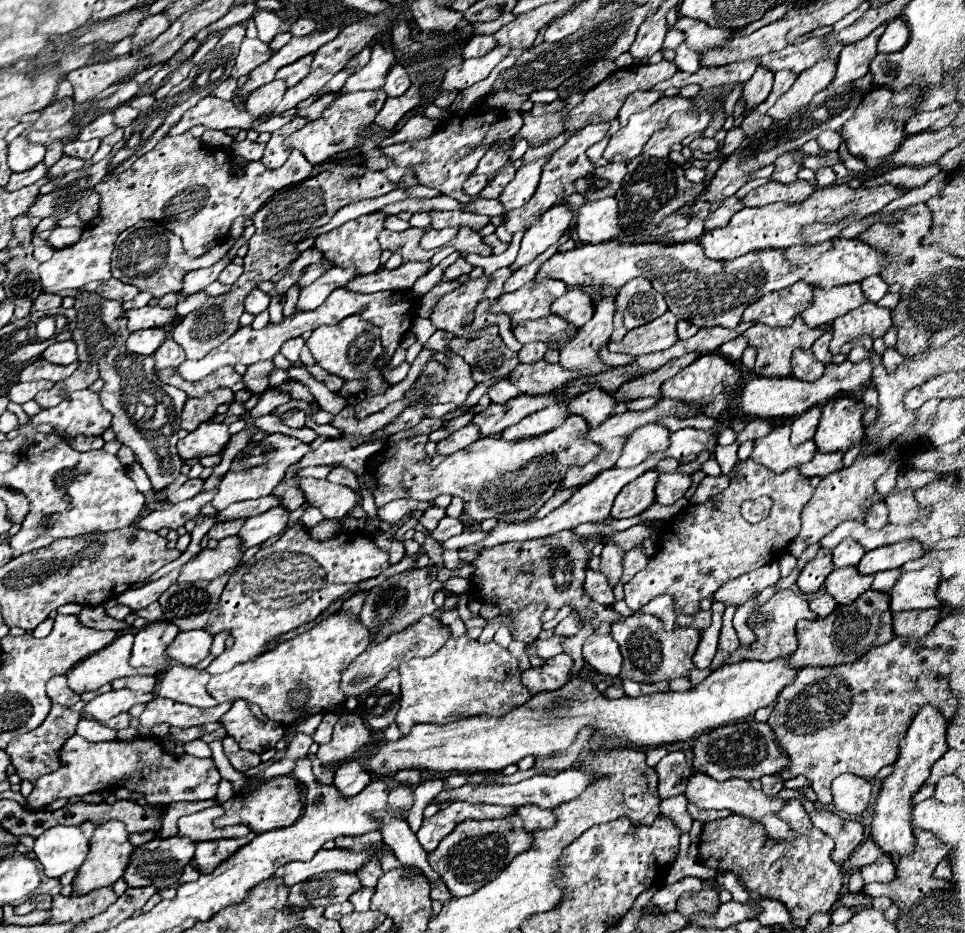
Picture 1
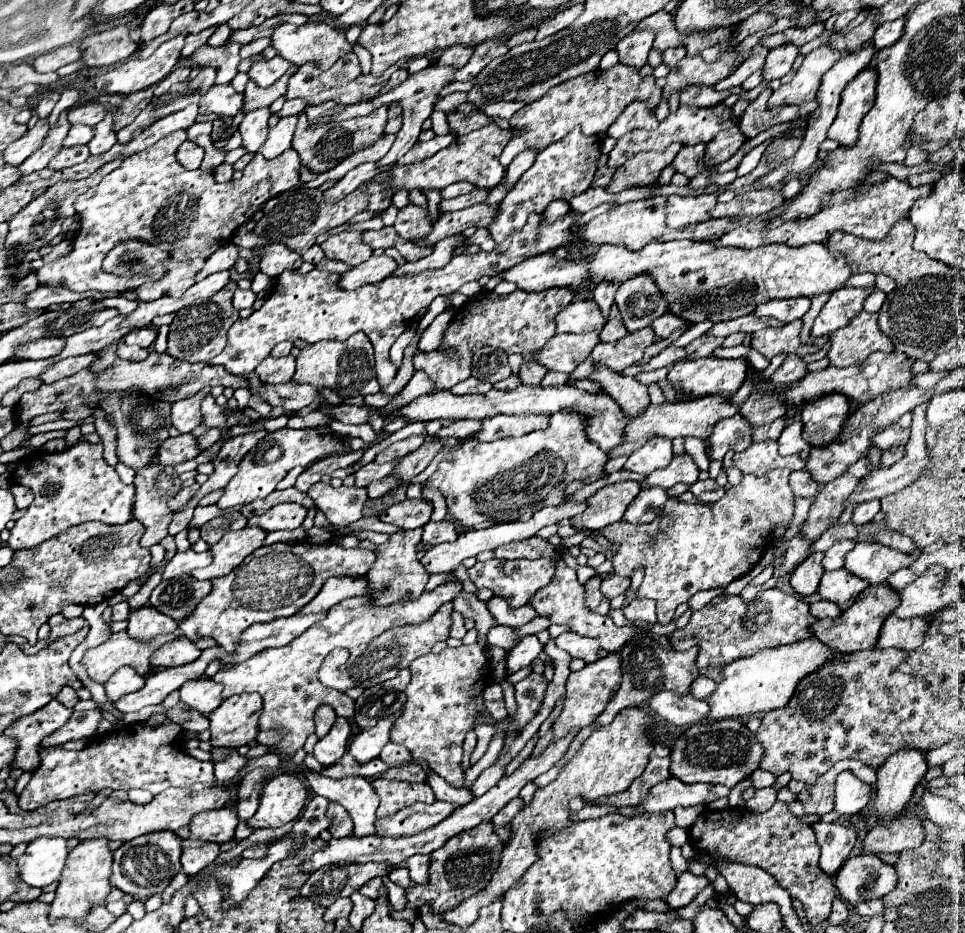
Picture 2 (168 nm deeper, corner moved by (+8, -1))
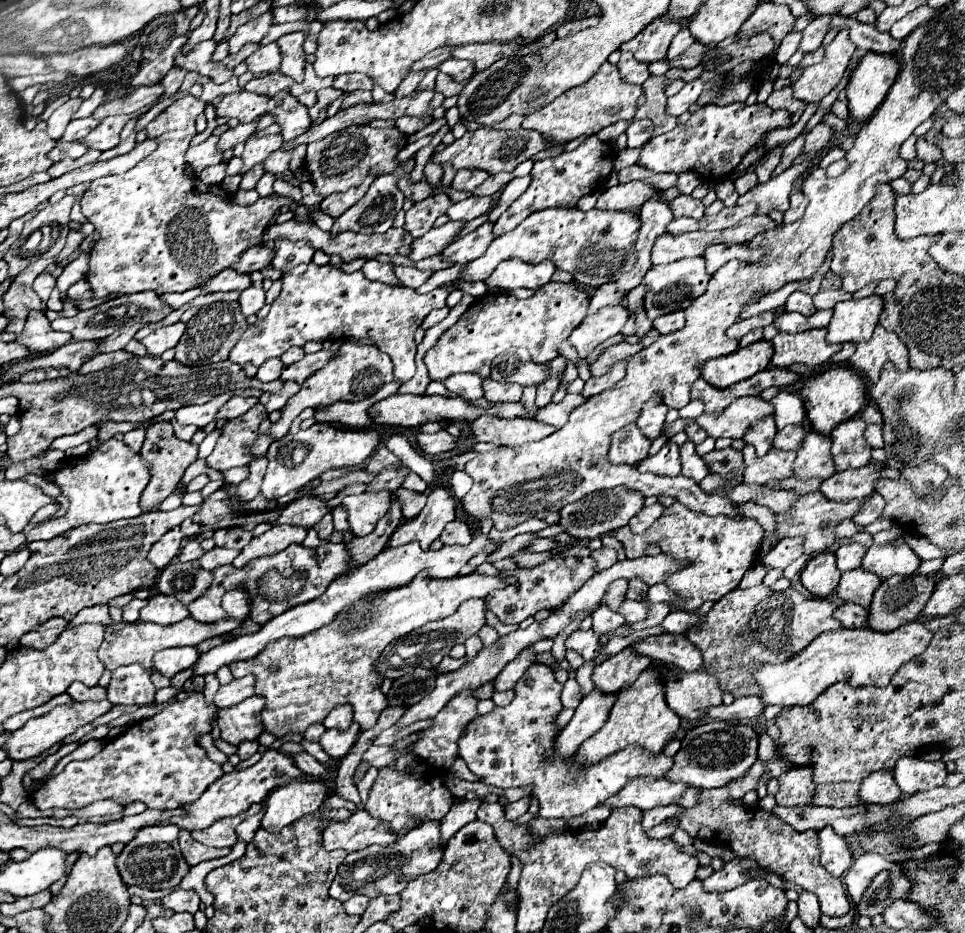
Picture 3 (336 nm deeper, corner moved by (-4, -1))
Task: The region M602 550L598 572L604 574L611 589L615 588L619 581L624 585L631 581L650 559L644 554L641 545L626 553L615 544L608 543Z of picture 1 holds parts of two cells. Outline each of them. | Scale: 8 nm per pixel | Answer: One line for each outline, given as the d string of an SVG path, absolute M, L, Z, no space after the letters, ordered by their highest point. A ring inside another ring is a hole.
M611 543L605 544L602 550L598 572L604 574L608 580L609 587L613 589L621 579L623 573L623 555L626 552L623 552L618 546Z
M641 545L631 548L623 555L622 567L623 573L620 579L621 584L627 584L637 572L641 571L649 561L649 557L644 554Z

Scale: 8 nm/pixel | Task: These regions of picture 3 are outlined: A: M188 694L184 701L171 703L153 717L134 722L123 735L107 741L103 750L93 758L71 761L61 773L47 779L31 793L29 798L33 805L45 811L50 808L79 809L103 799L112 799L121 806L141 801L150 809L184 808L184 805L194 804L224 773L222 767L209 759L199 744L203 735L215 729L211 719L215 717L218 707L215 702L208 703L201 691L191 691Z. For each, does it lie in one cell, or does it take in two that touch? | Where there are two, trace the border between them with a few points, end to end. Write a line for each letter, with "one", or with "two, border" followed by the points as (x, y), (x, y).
A: one

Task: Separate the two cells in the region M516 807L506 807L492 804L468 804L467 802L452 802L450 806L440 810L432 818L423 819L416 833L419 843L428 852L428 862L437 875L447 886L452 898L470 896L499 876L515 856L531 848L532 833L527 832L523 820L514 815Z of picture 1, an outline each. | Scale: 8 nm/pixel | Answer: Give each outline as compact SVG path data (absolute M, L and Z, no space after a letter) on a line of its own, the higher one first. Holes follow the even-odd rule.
M452 802L450 806L440 810L432 818L423 819L416 833L419 843L425 852L433 852L443 838L453 832L460 822L466 820L498 819L514 815L516 807L506 807L492 804L468 804L467 802Z
M511 815L498 819L483 819L483 820L466 820L460 822L453 832L445 836L442 842L435 848L435 851L428 853L428 862L437 875L443 880L443 884L447 886L452 898L461 898L470 896L490 883L499 876L515 856L522 854L531 848L532 833L527 832L523 826L523 820L519 816Z

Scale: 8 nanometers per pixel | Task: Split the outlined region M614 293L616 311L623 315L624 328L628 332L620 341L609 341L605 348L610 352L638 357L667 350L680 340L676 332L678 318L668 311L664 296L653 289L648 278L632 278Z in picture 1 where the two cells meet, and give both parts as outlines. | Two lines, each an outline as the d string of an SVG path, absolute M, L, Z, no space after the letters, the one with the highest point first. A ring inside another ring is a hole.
M632 278L614 293L616 311L623 315L627 330L648 324L668 311L664 296L653 289L648 278Z
M666 311L659 318L628 330L620 341L609 341L605 347L612 353L632 357L643 356L671 348L677 340L676 327L678 318L671 311Z

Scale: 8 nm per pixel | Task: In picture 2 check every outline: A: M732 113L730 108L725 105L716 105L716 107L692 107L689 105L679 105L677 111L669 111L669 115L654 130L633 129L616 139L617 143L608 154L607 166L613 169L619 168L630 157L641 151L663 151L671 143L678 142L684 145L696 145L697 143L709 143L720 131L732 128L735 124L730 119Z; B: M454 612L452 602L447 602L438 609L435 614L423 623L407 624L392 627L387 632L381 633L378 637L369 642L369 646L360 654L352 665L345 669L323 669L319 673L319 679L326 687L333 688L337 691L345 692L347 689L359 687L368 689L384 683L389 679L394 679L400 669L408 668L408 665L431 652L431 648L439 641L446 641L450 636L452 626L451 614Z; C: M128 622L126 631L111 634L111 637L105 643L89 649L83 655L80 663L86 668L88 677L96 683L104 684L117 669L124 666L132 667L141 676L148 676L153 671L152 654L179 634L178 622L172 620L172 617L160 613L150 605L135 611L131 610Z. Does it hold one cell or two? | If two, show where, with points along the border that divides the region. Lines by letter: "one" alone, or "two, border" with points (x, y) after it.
A: one
B: one
C: two, border (127, 630), (127, 634), (132, 639), (140, 641), (154, 639), (157, 636), (177, 631)

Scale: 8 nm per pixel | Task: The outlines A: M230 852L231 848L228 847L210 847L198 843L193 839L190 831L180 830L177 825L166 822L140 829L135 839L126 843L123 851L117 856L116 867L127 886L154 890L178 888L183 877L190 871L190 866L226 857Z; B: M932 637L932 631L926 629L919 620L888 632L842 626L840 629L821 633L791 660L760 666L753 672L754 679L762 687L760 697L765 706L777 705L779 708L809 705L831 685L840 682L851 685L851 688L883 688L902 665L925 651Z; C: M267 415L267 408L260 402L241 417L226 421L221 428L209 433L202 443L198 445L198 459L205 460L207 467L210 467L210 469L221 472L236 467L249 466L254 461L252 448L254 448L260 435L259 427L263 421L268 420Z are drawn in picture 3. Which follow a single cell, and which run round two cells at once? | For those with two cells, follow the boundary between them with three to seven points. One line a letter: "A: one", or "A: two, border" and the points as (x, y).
A: two, border (180, 830), (177, 833), (178, 847), (182, 856), (190, 865)
B: one
C: two, border (219, 428), (218, 439), (206, 459)

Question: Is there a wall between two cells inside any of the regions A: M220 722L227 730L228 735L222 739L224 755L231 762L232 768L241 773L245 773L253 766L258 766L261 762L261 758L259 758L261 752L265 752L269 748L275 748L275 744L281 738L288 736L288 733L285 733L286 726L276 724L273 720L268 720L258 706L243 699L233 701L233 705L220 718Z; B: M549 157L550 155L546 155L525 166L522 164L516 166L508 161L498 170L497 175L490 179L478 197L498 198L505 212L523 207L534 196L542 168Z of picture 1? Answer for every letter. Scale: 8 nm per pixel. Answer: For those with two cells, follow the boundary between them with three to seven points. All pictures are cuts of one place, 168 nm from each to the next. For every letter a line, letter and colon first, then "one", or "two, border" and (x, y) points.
A: two, border (228, 736), (242, 749), (255, 751), (259, 754)
B: two, border (517, 166), (514, 176), (506, 184), (498, 197)

